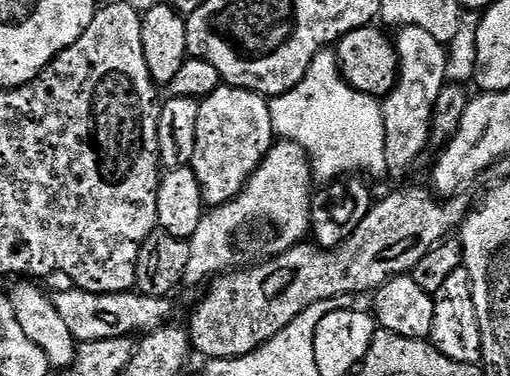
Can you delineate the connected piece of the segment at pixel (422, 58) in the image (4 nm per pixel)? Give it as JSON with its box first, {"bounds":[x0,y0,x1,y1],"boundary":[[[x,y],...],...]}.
{"bounds":[382,27,446,168],"boundary":[[[402,27],[395,32],[394,46],[398,60],[396,87],[383,96],[382,112],[386,135],[386,157],[389,168],[408,167],[428,147],[428,135],[433,134],[432,103],[444,88],[446,78],[445,48],[430,33],[417,27]]]}

